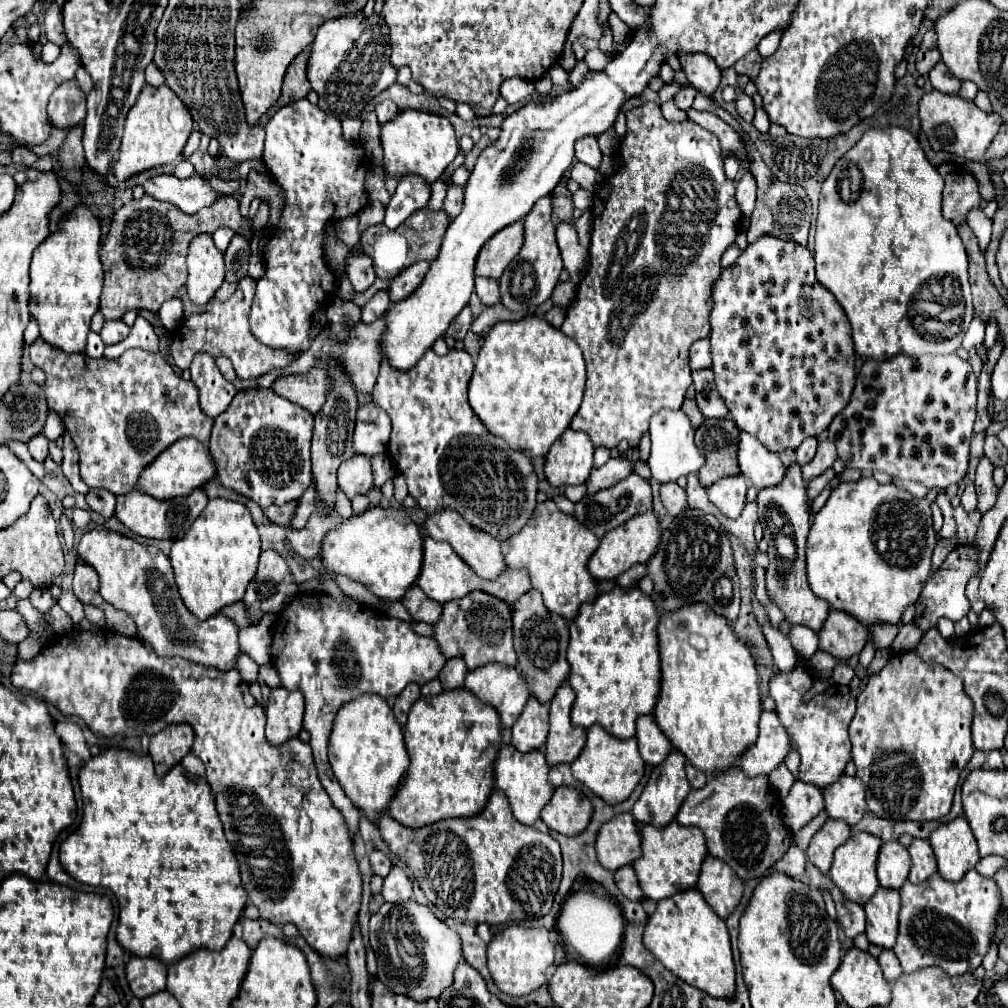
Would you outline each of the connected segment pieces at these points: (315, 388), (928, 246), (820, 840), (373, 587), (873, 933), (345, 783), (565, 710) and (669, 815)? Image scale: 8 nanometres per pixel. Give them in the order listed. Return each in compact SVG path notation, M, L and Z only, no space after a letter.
M318 365L306 371L304 375L286 375L278 377L272 385L272 391L278 393L280 397L286 397L288 401L308 409L312 415L318 413L318 409L326 401L326 371L320 369Z
M902 127L866 131L862 135L862 139L842 159L838 159L832 173L828 175L828 179L822 185L818 221L816 221L816 255L814 255L816 257L816 277L838 299L840 307L846 311L846 317L852 327L854 351L864 359L882 363L898 353L906 353L910 357L950 355L950 353L956 353L958 347L962 345L962 337L966 335L970 321L974 317L970 283L968 283L968 259L966 259L966 251L958 237L956 227L950 225L950 221L944 221L944 217L942 217L942 189L944 189L944 181L942 181L940 173L936 171L934 165L928 163L916 137Z
M828 819L812 837L806 853L808 861L816 865L824 875L832 865L832 853L850 837L850 825L842 819Z
M370 507L360 515L344 519L340 527L332 527L326 533L320 545L320 559L328 573L346 575L384 601L398 601L418 577L422 533L404 509Z
M880 887L874 897L864 905L868 941L882 949L892 949L898 935L900 893L896 889Z
M376 693L360 695L338 709L330 733L328 757L332 771L346 795L372 821L376 821L376 817L386 811L390 797L394 797L398 791L398 785L410 765L402 727L396 721L390 705Z
M564 683L550 701L550 731L544 747L548 765L572 763L584 747L586 729L572 727L570 723L570 707L574 703L574 697L576 695L570 685Z
M672 749L670 757L666 757L662 761L662 765L654 767L650 777L648 777L648 783L644 785L644 791L640 795L640 799L636 801L632 813L634 817L644 823L644 825L656 825L656 827L662 827L664 823L670 823L674 817L676 817L676 811L680 809L682 801L686 799L688 791L690 791L690 783L686 779L686 771L684 771L684 765L686 765L686 757Z

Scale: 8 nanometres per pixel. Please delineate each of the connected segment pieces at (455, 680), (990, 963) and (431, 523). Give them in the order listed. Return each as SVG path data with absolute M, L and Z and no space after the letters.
M452 657L446 661L446 665L442 667L438 679L442 683L444 689L458 689L464 683L464 675L466 675L466 663L460 657Z
M992 941L990 943L990 947L988 947L988 953L984 955L984 961L982 961L982 967L988 971L988 969L992 969L994 967L994 963L998 961L998 945L996 945L996 941Z
M444 509L442 513L436 513L434 517L426 519L426 531L432 539L436 541L446 541L452 545L452 549L456 551L456 555L474 569L474 573L480 579L486 581L496 581L504 571L506 571L506 563L502 557L502 549L500 549L500 541L496 537L492 537L490 533L484 533L482 529L470 525L464 521L462 515L458 515L452 509Z

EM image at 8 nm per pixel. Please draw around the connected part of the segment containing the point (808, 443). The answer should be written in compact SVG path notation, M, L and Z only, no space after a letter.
M808 437L796 451L794 451L794 457L798 461L798 465L806 465L808 461L814 459L814 453L816 453L816 447L818 447L818 439L816 437Z

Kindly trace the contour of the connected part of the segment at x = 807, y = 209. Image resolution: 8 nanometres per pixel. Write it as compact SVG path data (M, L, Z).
M696 91L696 109L698 111L710 111L714 115L718 115L722 121L726 121L740 137L742 137L742 143L746 147L746 157L748 157L748 163L750 163L750 169L758 181L758 199L756 199L756 207L752 211L752 217L750 217L750 229L748 229L748 243L756 241L760 235L764 233L774 233L782 239L790 239L790 241L796 241L796 243L802 243L806 245L808 241L808 229L810 229L810 219L812 219L812 203L804 191L802 185L794 185L794 183L782 183L778 181L770 169L764 165L762 157L758 155L756 147L752 145L752 139L750 135L742 129L742 125L722 107L716 107L716 101L700 91Z

